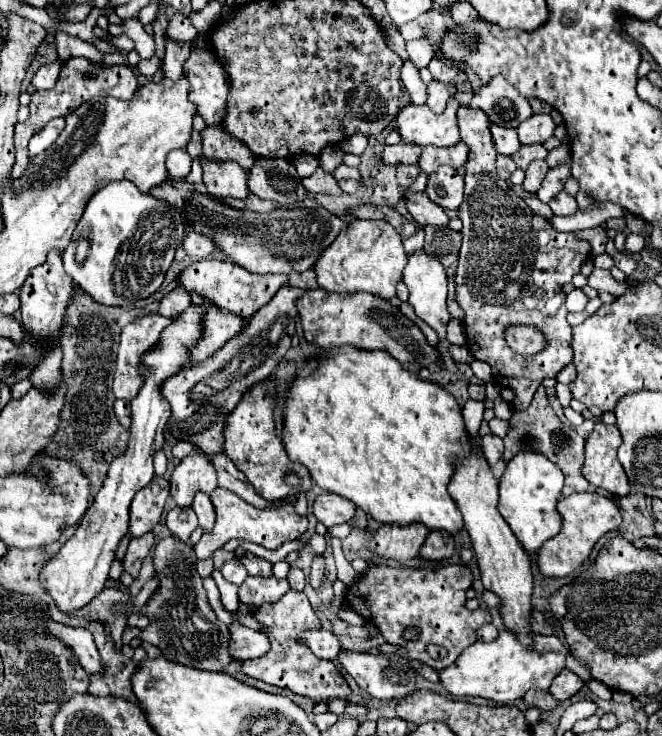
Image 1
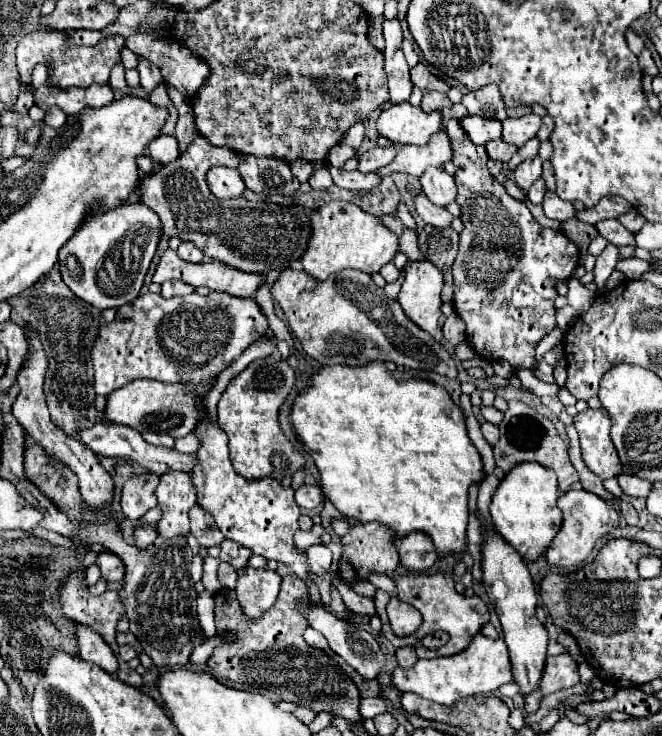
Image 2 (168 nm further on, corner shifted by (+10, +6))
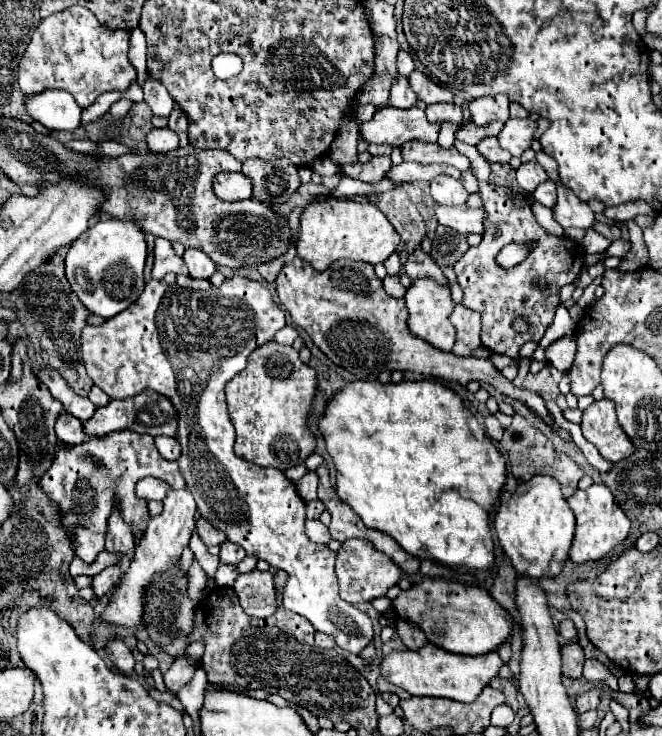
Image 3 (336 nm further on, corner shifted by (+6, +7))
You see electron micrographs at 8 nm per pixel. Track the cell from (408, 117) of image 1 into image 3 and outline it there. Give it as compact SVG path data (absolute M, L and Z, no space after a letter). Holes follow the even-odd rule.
M385 106L379 108L371 120L359 124L359 136L369 144L389 144L393 148L411 140L437 142L439 126L425 118L425 112L417 106L409 110Z

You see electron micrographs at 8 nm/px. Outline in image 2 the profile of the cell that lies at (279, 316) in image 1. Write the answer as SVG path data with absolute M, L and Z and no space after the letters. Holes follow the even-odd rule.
M139 379L133 381L109 395L107 409L105 409L105 421L129 425L137 429L139 433L155 431L155 433L167 433L173 439L183 437L191 433L197 427L199 421L199 399L189 391L189 383L173 385L173 383L157 383L153 379Z

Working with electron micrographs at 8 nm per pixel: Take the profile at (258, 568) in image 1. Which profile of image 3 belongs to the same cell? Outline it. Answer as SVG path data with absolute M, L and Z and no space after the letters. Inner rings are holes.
M225 540L221 544L221 552L219 552L219 562L221 564L233 564L233 566L237 566L243 558L245 558L245 550L241 546L237 546L237 544L229 542L229 540Z

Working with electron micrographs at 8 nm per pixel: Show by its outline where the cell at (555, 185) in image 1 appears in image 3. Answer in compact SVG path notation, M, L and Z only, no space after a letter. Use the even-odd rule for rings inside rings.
M547 180L545 184L539 184L537 190L533 192L533 196L535 196L535 200L541 202L543 206L553 208L555 202L557 202L557 190L555 190L555 184L553 184L551 180Z

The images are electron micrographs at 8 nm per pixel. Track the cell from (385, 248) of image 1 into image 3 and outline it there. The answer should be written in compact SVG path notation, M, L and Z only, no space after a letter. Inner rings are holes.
M327 198L323 202L311 202L303 208L295 248L297 256L307 260L315 270L327 270L331 262L339 258L361 260L369 264L385 262L397 250L397 246L397 232L377 206L343 198Z

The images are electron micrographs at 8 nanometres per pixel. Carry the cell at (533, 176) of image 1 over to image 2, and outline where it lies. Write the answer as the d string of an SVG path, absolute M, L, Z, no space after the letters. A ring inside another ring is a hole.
M539 157L525 159L525 161L513 171L515 183L517 183L523 191L527 191L527 189L531 187L531 183L541 177L541 163L543 163L543 161L541 161Z

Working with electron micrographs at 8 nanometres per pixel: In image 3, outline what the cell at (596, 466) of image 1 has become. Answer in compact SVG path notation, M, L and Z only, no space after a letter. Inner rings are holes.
M607 398L595 400L583 412L581 428L585 438L593 442L601 456L607 458L609 462L619 462L635 452L633 442L629 442L629 436L621 430L617 422L613 402L609 402Z

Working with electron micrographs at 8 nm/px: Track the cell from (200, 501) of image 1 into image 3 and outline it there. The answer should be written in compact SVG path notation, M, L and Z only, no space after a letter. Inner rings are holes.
M199 520L197 522L197 528L199 528L199 536L201 536L201 540L207 544L207 546L211 546L211 544L221 544L221 542L225 542L225 534L221 532L221 530L217 530L217 528L213 528L207 520Z

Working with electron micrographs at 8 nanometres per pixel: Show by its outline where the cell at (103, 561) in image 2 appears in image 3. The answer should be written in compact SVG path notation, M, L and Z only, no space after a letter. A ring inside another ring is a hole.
M117 564L115 566L107 566L101 574L93 576L91 590L95 592L97 598L101 598L101 596L109 594L115 588L115 584L119 582L119 578L121 578L121 568Z

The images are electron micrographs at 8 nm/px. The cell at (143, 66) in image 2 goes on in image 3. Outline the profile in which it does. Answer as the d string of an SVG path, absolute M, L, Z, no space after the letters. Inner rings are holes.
M145 80L143 86L145 92L145 102L149 104L149 108L153 110L155 116L163 116L169 118L173 112L173 98L169 96L169 92L165 90L165 86L161 86L161 82L157 84L157 80Z

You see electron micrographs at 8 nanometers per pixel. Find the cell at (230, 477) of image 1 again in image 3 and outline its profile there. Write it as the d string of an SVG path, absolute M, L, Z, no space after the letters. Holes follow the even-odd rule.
M65 412L57 418L55 432L57 432L57 438L65 444L79 444L79 442L89 440L89 436L83 432L81 420L77 420L77 418L73 418L71 414L65 414Z

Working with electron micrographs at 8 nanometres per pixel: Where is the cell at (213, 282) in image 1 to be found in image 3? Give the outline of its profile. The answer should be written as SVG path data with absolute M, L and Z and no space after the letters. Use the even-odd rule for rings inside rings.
M155 238L155 262L153 262L153 278L155 280L163 280L165 274L175 272L175 274L187 274L183 258L179 258L173 248L171 242L165 238Z

